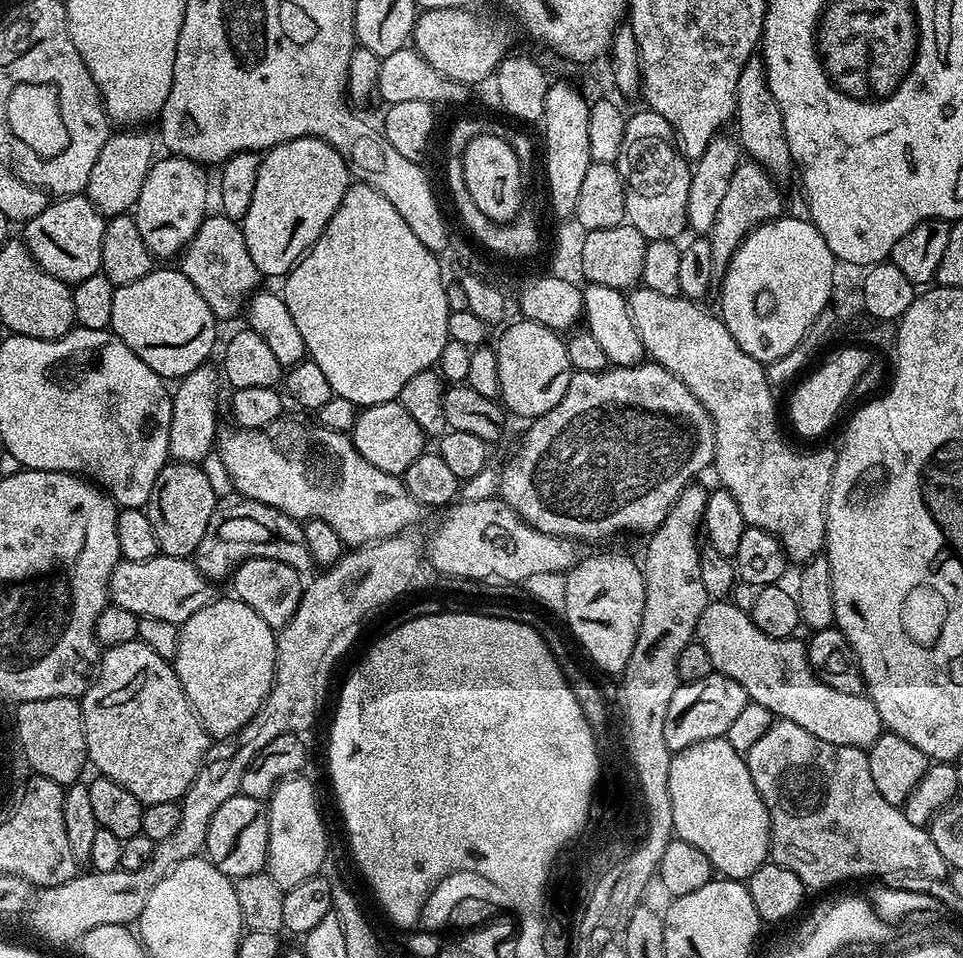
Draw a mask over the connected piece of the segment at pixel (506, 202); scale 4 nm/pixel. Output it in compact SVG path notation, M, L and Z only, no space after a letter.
M493 133L480 134L469 142L462 156L462 174L464 190L471 207L482 210L488 220L500 225L519 214L520 207L524 204L525 173L514 150L501 136Z

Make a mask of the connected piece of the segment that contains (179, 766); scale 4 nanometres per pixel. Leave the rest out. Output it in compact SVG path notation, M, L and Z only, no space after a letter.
M139 638L122 642L122 646L109 648L101 655L98 671L79 701L88 760L99 775L130 790L130 794L145 806L171 804L184 797L208 753L210 737L204 723L196 717L192 703L182 690L176 669L169 661L154 654L154 650Z

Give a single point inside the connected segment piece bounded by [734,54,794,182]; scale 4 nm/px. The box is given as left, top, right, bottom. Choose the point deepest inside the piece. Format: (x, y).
(759, 129)

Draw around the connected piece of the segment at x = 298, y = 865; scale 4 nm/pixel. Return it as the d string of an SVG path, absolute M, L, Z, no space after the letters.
M304 774L289 776L267 797L268 825L268 863L266 870L274 882L282 889L298 886L306 878L321 875L324 859L328 856L328 832L320 817L320 804L316 801L316 788Z

